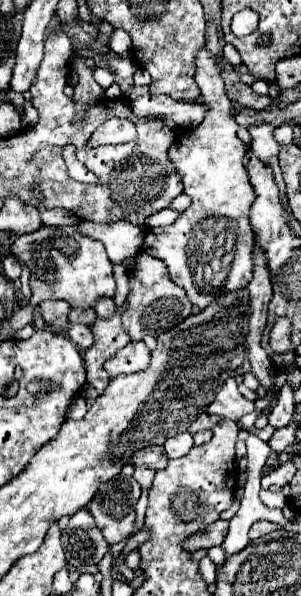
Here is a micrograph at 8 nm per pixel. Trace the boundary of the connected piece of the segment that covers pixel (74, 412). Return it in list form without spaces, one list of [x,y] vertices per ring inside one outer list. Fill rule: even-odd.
[[[79,396],[79,398],[71,404],[71,410],[67,412],[67,418],[71,418],[71,420],[81,420],[81,418],[85,416],[85,412],[87,412],[85,400]]]

